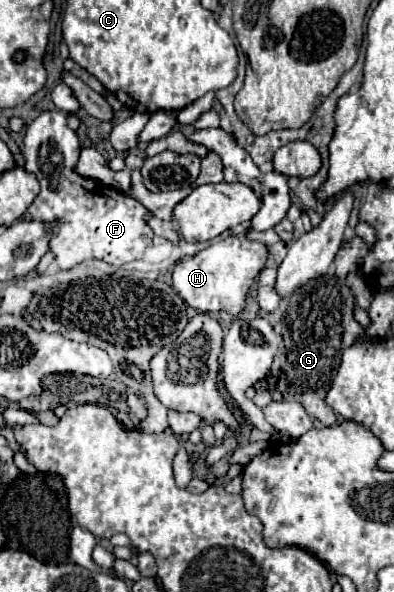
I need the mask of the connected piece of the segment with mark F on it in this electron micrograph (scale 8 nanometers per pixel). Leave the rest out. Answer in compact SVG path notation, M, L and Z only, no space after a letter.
M43 111L29 123L23 139L25 169L37 173L41 183L41 193L35 197L29 213L33 219L47 223L55 223L57 219L63 221L57 225L55 239L49 243L55 253L55 263L61 269L71 269L85 259L103 259L111 265L141 259L145 247L153 239L153 231L145 223L149 211L133 197L81 177L75 171L79 151L79 139L75 131L69 129L63 111Z

